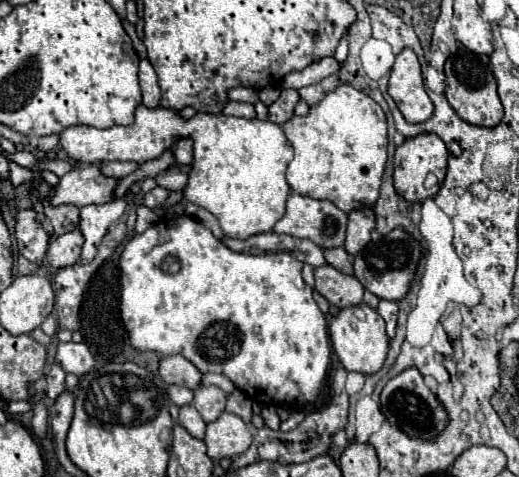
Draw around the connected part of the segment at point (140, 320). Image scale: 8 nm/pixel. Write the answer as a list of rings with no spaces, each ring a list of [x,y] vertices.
[[[188,215],[176,217],[176,219],[162,219],[148,227],[144,233],[134,235],[122,255],[120,255],[120,269],[122,269],[122,295],[120,295],[120,315],[122,323],[128,331],[130,343],[138,351],[156,351],[160,355],[184,355],[200,373],[222,373],[226,375],[240,391],[244,391],[250,399],[256,399],[260,403],[284,403],[292,407],[308,407],[314,405],[322,393],[326,371],[330,365],[330,341],[328,341],[328,329],[326,329],[326,317],[318,309],[312,289],[302,279],[302,263],[296,261],[290,253],[274,253],[274,255],[250,255],[250,253],[236,253],[218,241],[210,229],[206,229],[202,223],[194,221]]]

